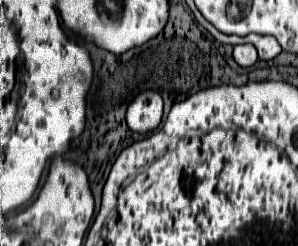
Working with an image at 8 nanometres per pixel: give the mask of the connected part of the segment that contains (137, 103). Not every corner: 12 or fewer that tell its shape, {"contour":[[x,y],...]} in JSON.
{"contour":[[153,89],[135,95],[125,113],[129,129],[149,133],[163,117]]}

